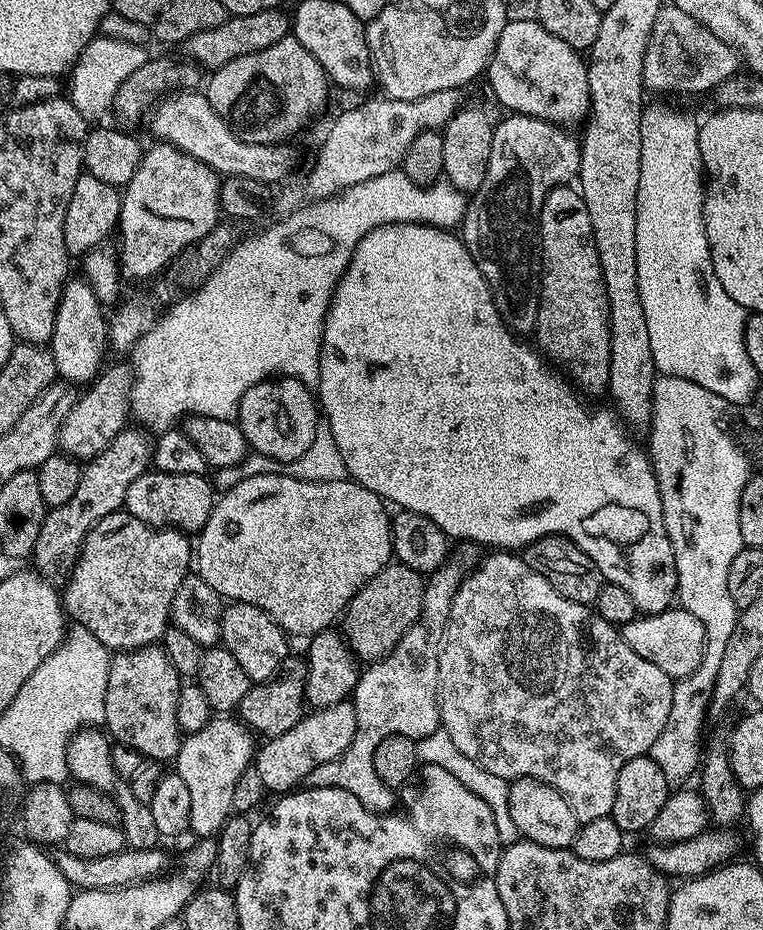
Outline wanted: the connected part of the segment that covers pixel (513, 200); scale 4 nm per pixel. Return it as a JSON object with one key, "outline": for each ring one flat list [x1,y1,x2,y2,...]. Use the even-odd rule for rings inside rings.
{"outline":[[519,114,505,115,505,120,495,125,492,130,492,141,490,142,490,160,486,167,486,176,482,181,481,188,471,193,470,199,467,201,464,218,462,221,462,239,464,245,468,248,468,253,474,258,474,262,478,266,478,270,482,270,482,278,486,278,486,282,490,286,490,294,494,298,494,306,498,306,498,314,502,318,502,322,510,329,511,332,517,334,531,333,536,327,536,319,538,318,538,306,540,305,540,278,538,275,538,221,540,211,542,210,542,202,546,198,546,194,550,194,550,190,567,185,569,182,575,181,580,175,580,140,572,137,567,127,559,124,551,124,548,120,539,120,533,116,522,116]]}

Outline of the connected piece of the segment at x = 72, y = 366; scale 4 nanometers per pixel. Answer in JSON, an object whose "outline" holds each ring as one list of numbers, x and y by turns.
{"outline":[[83,278,69,279,58,302,54,334,50,341,50,351,56,363,56,375,61,381,72,386,88,386,100,375,106,364,104,351,109,351,110,348,108,321,105,305,96,297,88,281]]}

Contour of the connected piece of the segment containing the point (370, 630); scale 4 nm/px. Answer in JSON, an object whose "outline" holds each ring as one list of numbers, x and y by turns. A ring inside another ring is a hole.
{"outline":[[399,562,374,574,342,613,338,628,352,655,360,662,375,662,389,656,398,646,402,634,413,624,424,605,425,577]]}

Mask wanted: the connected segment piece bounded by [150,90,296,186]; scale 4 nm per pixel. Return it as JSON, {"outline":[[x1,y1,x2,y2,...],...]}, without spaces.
{"outline":[[180,90,169,94,151,109,152,132,157,141,173,144,198,162,202,162,221,177,237,176,238,178,254,178,258,182,272,186,275,180,284,182,293,175,292,167,296,164,296,156,290,149,279,144,255,144,246,142,229,128,210,106,207,95,203,91]]}

